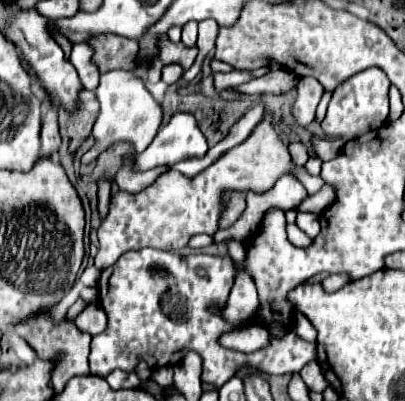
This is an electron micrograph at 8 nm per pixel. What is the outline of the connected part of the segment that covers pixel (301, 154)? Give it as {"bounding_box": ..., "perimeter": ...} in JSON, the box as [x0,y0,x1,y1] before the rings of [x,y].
{"bounding_box":[289,143,309,165],"perimeter":[[[289,143],[289,153],[291,153],[291,157],[297,165],[305,165],[307,159],[309,159],[307,147],[303,143]]]}

